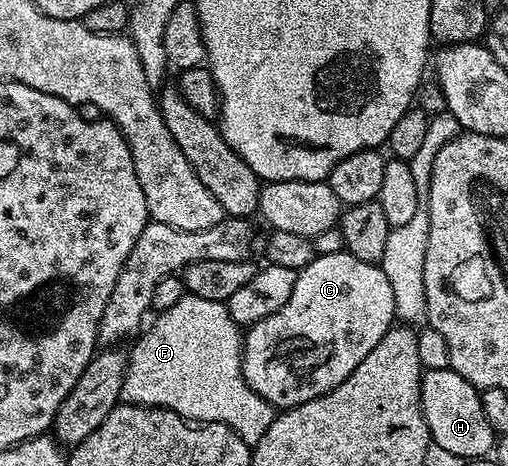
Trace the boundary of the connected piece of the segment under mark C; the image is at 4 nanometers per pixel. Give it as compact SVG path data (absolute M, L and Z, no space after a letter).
M317 254L312 262L297 273L294 292L276 313L247 327L244 339L244 379L273 408L286 411L292 406L306 404L323 394L329 394L338 384L366 360L374 344L386 336L394 324L394 292L390 280L377 263L358 260L353 254Z

